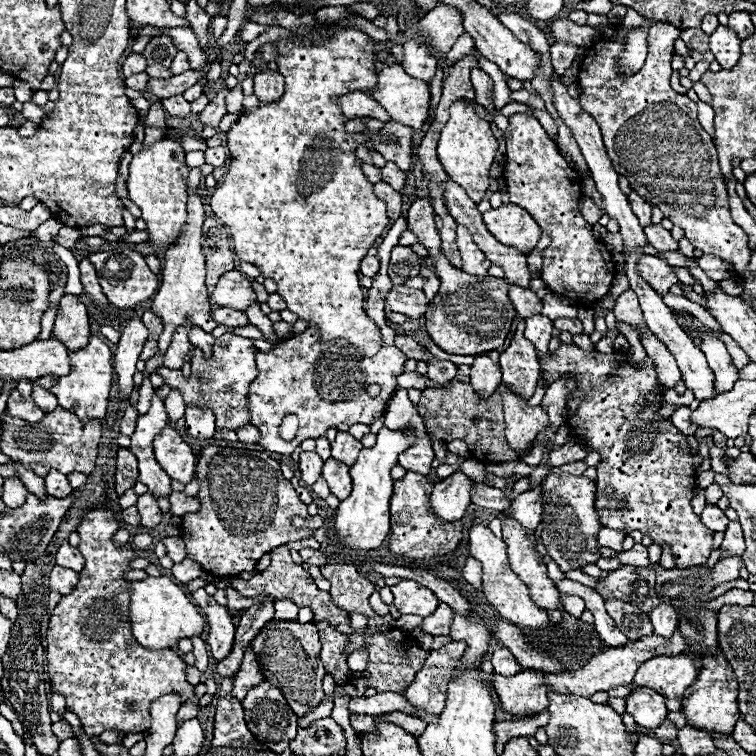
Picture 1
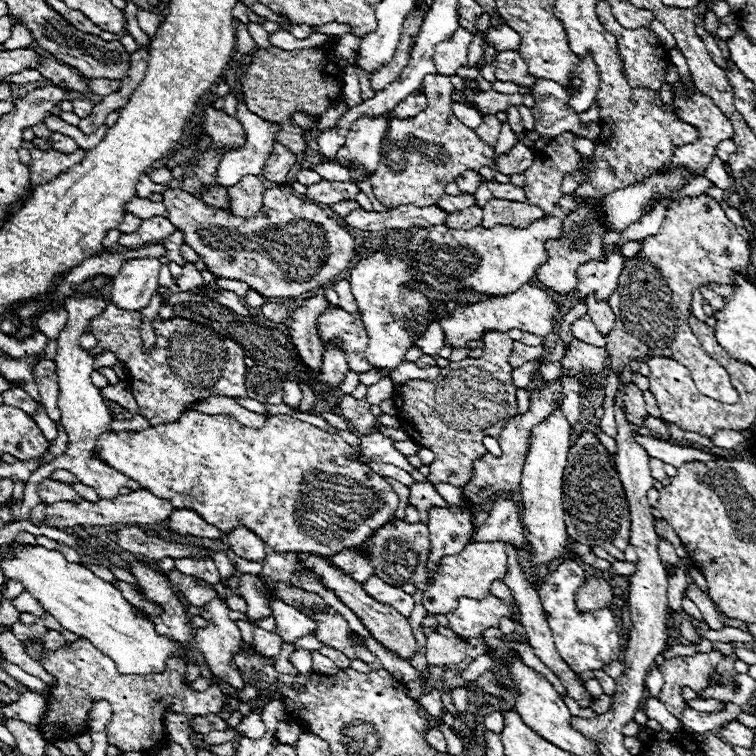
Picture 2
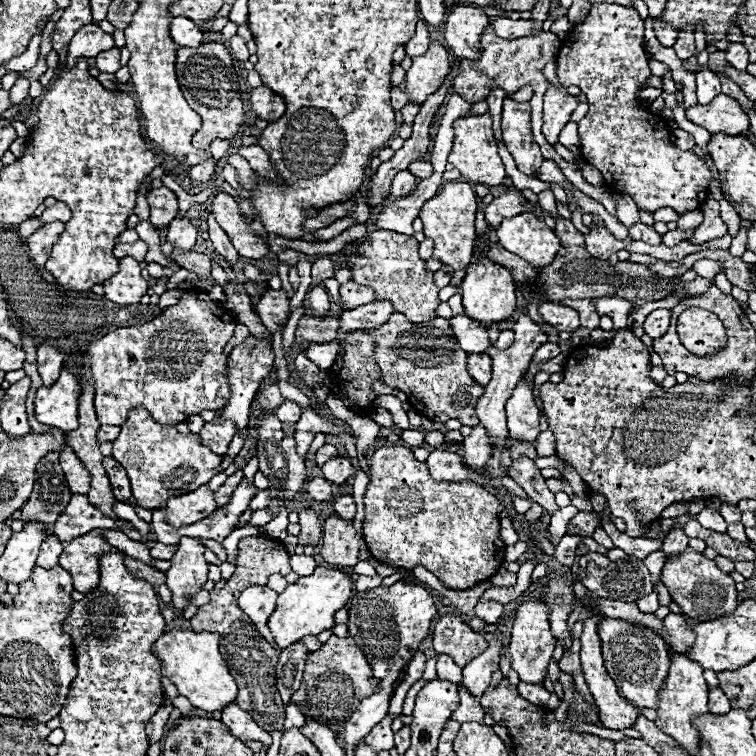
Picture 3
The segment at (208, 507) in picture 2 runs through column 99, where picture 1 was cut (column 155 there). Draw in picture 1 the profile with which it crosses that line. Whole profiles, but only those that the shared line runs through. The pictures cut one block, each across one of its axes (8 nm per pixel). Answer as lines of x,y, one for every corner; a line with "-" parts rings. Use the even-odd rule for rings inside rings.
164,428
154,440
154,454
172,480
188,484
194,478
196,456
174,428

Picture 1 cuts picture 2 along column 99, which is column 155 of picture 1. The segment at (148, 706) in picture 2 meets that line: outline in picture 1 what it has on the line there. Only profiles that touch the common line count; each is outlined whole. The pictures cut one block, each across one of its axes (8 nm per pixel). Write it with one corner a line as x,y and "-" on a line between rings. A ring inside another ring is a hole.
104,508
84,512
82,524
78,526
80,534
78,548
86,558
86,566
80,572
80,580
74,592
62,596
62,600
54,608
46,636
46,660
52,686
66,696
66,708
82,720
82,726
88,736
98,736
106,730
122,734
146,734
150,730
150,704
156,698
170,692
182,694
184,700
194,698
194,686
186,682
184,660
176,652
148,650
140,646
130,632
130,622
128,622
130,594
124,572
130,570
130,560
136,558
136,552
130,544
124,546
112,544
112,536
116,534
118,528
120,524
116,522
114,514

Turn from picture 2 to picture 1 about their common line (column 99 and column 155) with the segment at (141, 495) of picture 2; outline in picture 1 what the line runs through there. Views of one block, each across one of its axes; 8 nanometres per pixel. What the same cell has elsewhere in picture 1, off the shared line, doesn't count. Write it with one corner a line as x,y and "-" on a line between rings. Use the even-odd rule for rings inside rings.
140,494
136,506
138,506
138,512
140,512
140,516
142,516
142,526
152,528
152,526
160,524
162,512
160,512
156,500
154,500
150,494

